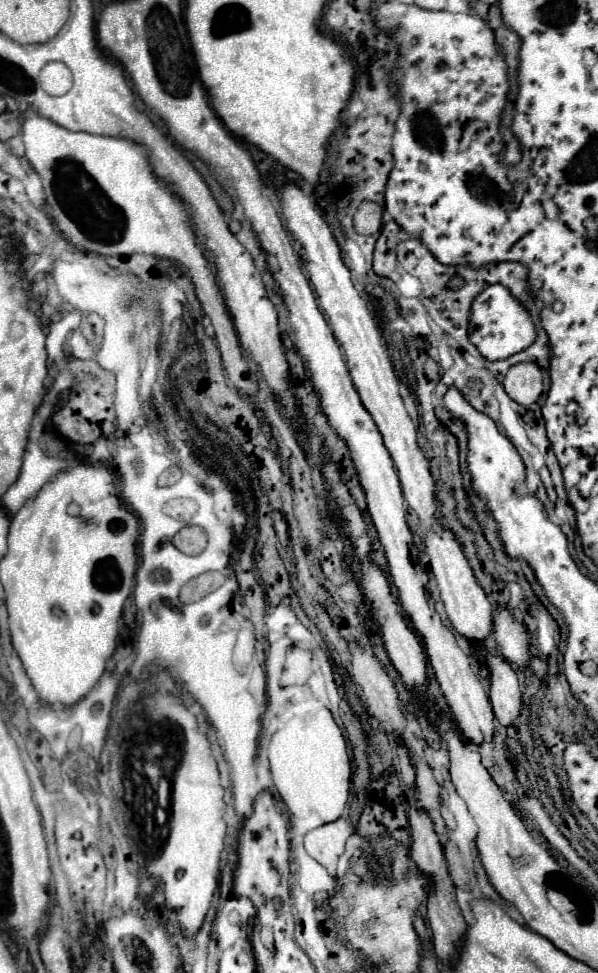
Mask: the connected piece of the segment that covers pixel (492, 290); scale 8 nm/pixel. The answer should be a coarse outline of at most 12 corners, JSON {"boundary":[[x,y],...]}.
{"boundary":[[503,285],[471,307],[469,341],[489,361],[537,339],[529,311]]}

